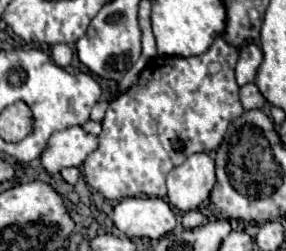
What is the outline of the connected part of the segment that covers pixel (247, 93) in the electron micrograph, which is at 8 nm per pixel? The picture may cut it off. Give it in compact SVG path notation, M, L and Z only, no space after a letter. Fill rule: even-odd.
M248 83L248 85L244 85L240 89L240 101L242 101L242 105L244 105L246 111L250 111L250 109L262 109L264 103L266 103L266 99L258 91L256 83Z

